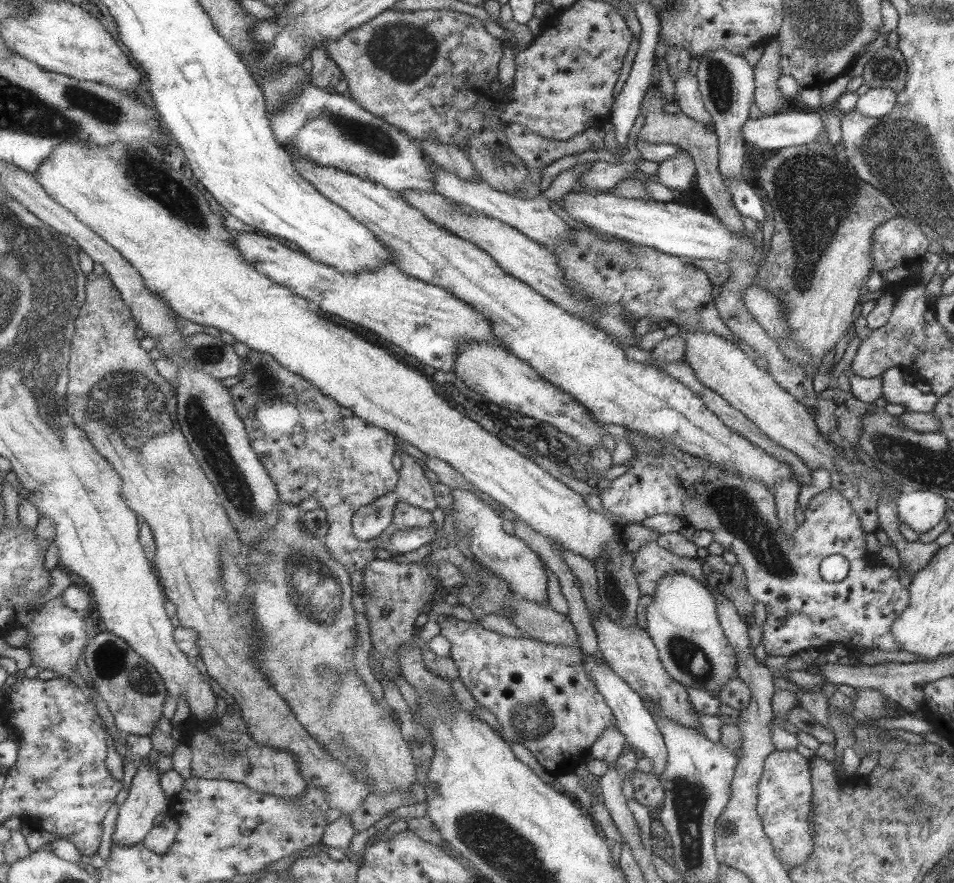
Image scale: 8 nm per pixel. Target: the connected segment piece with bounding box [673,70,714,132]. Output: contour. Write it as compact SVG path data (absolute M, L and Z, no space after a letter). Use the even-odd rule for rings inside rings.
M687 70L683 75L679 73L679 77L673 80L673 84L675 85L674 100L679 106L680 111L689 118L703 123L705 129L709 129L710 132L713 132L713 120L711 120L709 112L707 112L703 106L697 88L696 76Z

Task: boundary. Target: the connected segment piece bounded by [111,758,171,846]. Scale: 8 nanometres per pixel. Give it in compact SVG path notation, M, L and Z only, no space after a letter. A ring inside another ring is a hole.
M147 758L141 759L137 770L132 777L132 786L129 795L119 808L117 822L115 823L115 832L111 836L112 846L133 846L139 841L143 841L153 828L153 818L157 815L168 816L171 807L170 798L165 797L161 791L160 774L156 767L151 766Z

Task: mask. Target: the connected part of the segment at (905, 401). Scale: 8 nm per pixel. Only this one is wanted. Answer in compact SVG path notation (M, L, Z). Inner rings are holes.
M895 366L885 370L880 375L882 379L881 397L888 404L897 404L906 412L931 413L938 398L932 393L921 393L912 384L905 384L902 380L903 370Z

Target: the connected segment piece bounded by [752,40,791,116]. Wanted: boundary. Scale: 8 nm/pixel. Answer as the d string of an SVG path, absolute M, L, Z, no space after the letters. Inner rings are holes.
M771 40L763 51L759 60L752 66L754 76L754 91L752 103L764 115L773 115L786 108L786 103L791 104L791 99L783 96L777 86L780 80L779 44Z

